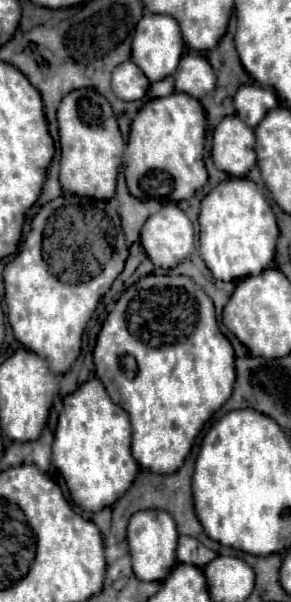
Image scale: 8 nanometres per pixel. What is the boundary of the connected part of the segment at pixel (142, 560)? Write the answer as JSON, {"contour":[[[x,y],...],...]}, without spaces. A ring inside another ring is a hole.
{"contour":[[[144,509],[130,517],[128,521],[128,549],[132,557],[132,569],[134,575],[142,581],[164,581],[168,577],[168,571],[176,565],[176,523],[172,515],[160,509]]]}

